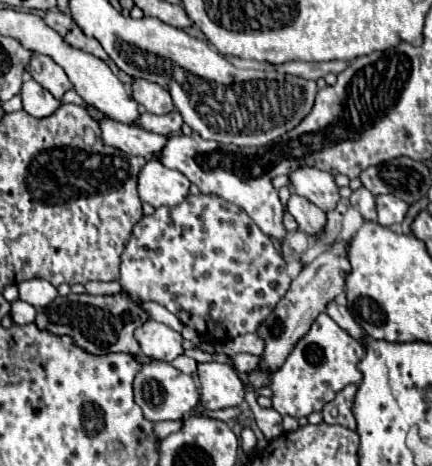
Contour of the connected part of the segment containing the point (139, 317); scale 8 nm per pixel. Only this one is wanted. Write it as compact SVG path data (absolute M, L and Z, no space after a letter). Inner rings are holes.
M89 293L83 295L67 295L57 297L51 305L37 311L37 327L47 329L57 335L71 335L79 347L83 347L89 353L103 355L103 353L139 353L139 343L133 337L133 331L143 325L149 315L141 309L141 301L133 301L127 293L121 295L99 295L93 297ZM89 327L89 329L87 329Z

